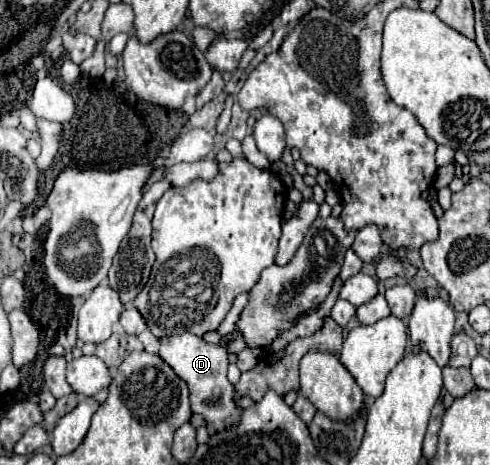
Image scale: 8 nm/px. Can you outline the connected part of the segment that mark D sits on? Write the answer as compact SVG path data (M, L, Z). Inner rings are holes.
M193 333L171 335L159 339L157 355L189 385L191 393L191 411L201 413L209 429L221 431L229 425L237 425L241 411L235 407L233 399L233 385L227 379L227 365L229 365L229 343L233 341L235 333L227 333L221 337L219 343L207 343L203 337Z

